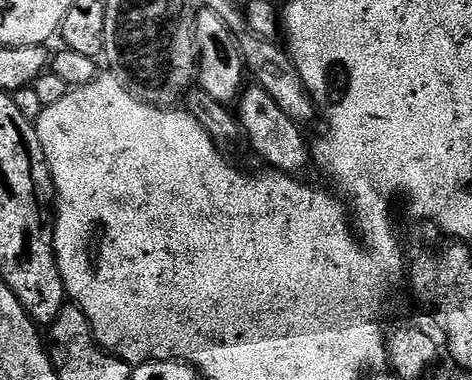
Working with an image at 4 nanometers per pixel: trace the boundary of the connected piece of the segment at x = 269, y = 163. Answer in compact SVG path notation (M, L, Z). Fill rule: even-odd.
M250 85L243 90L242 94L236 100L236 118L238 124L242 126L242 133L245 142L250 142L254 146L254 151L263 159L267 168L275 171L284 171L287 173L302 173L306 167L306 162L311 162L312 151L306 148L306 139L302 136L303 128L292 121L292 117L288 117L288 113L284 113L284 109L280 109L280 105L276 105L276 101L272 101L272 97L268 97L268 93L264 93L264 89L257 85Z

